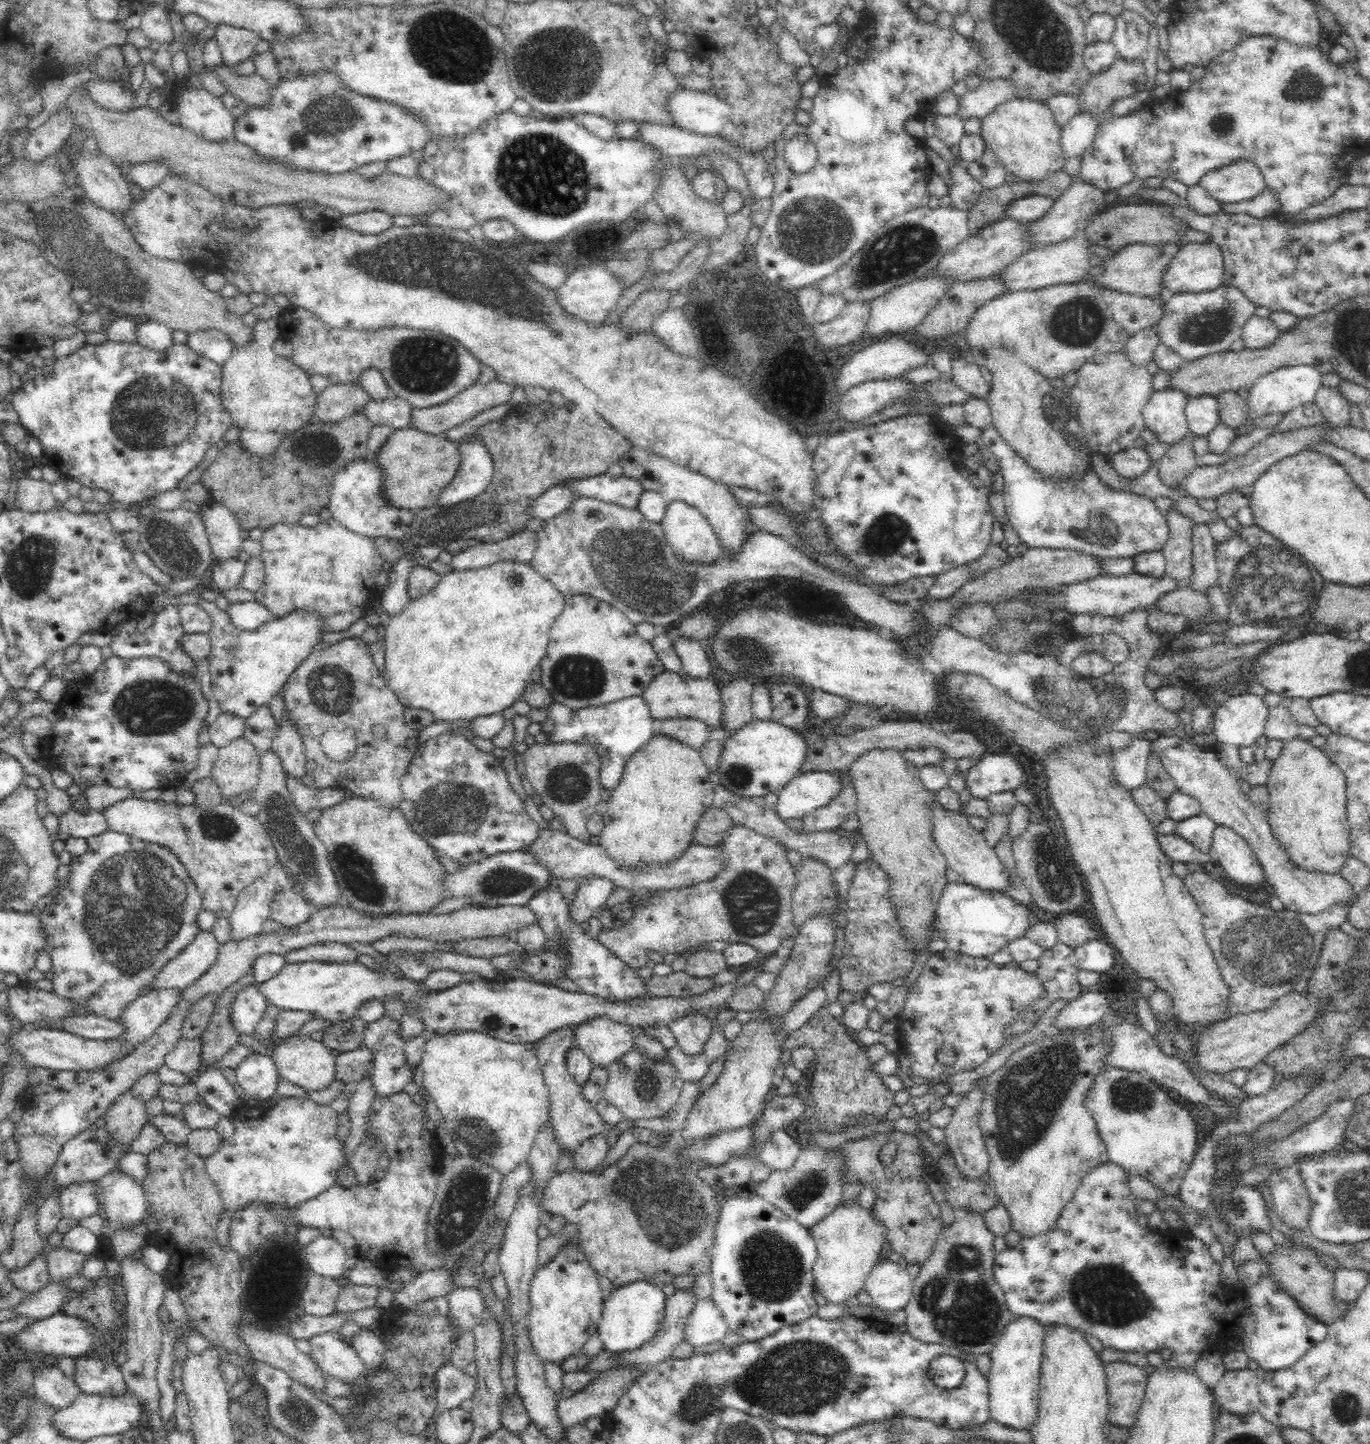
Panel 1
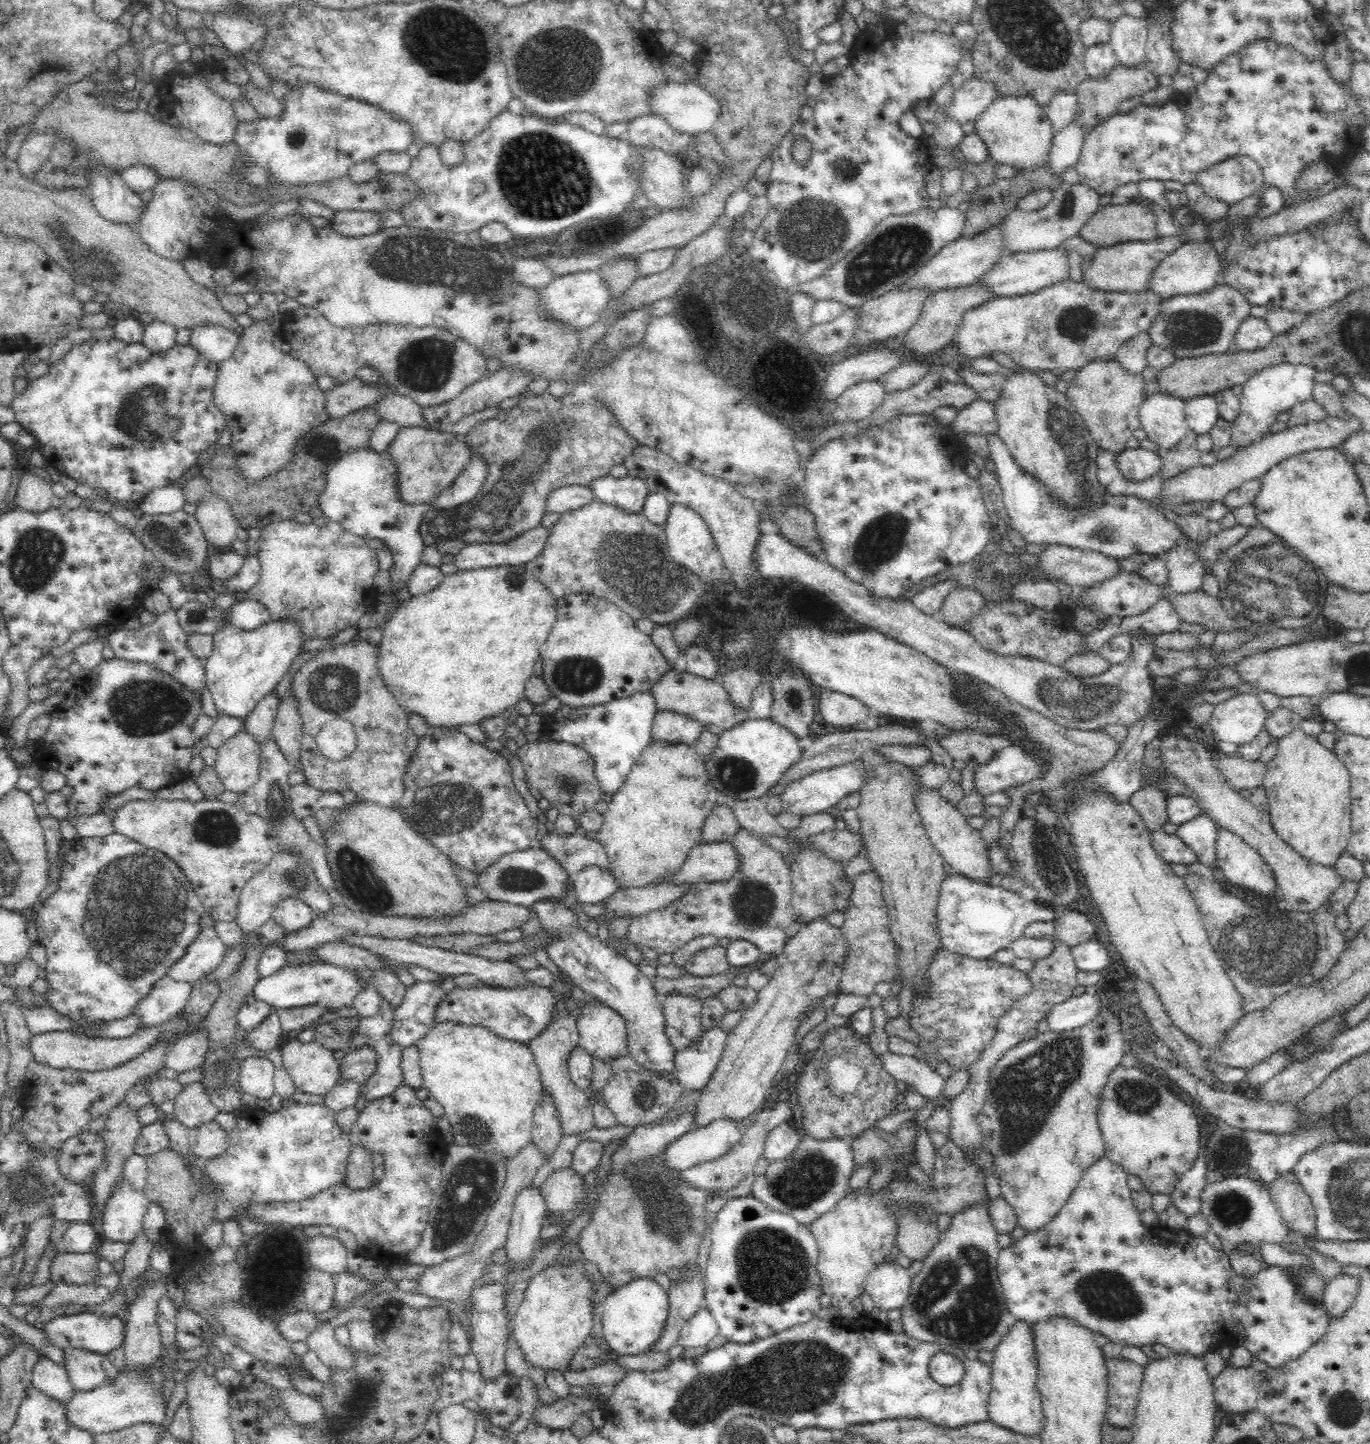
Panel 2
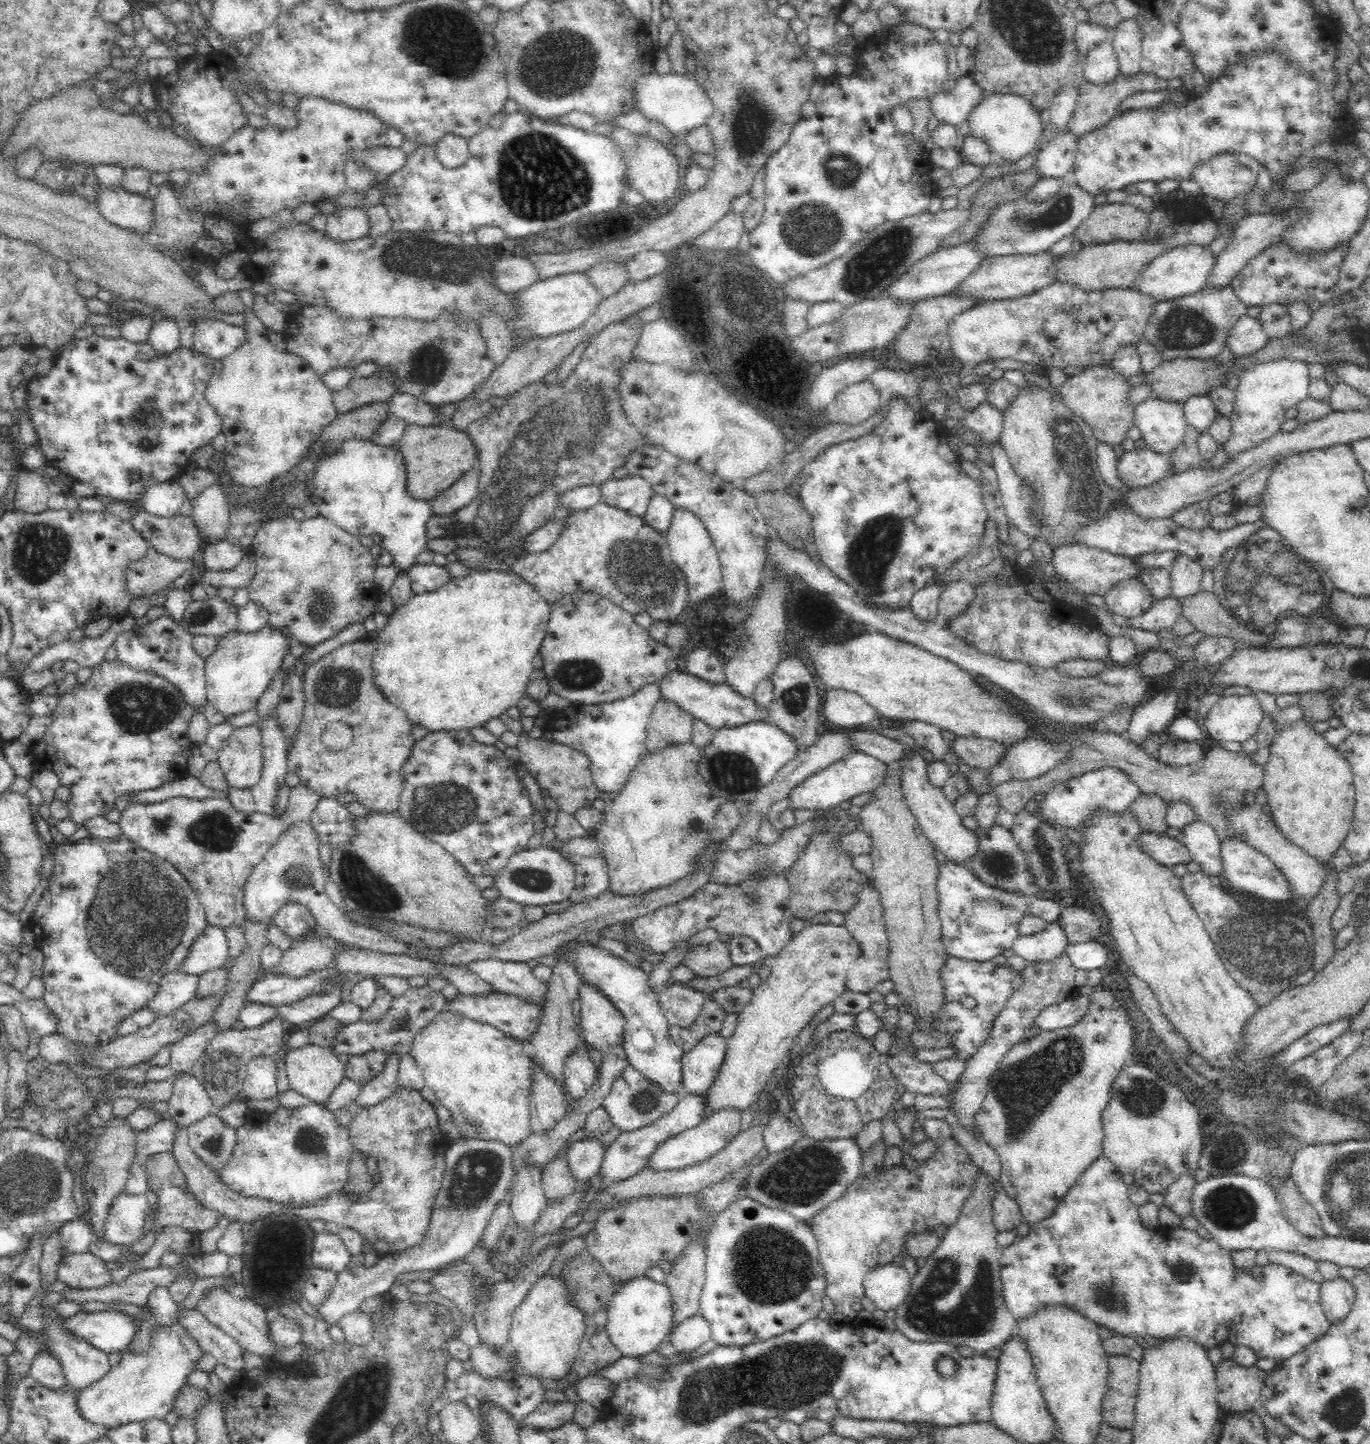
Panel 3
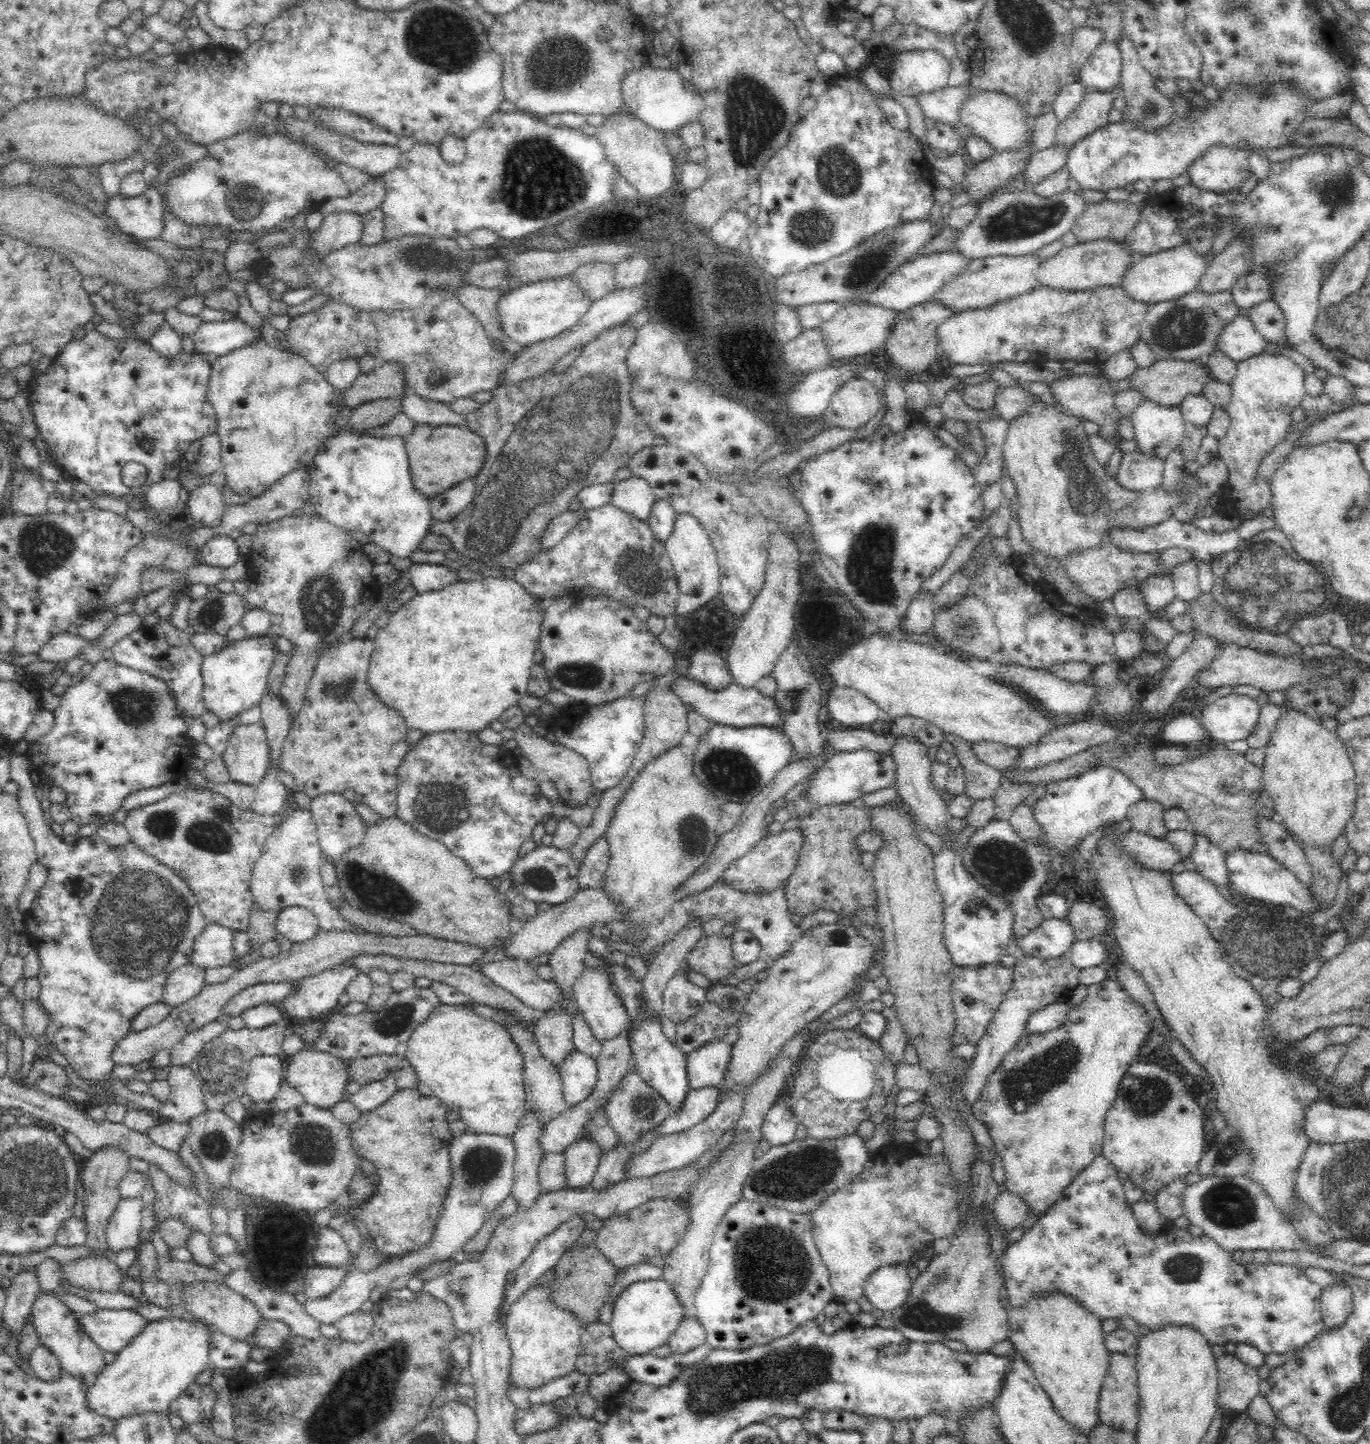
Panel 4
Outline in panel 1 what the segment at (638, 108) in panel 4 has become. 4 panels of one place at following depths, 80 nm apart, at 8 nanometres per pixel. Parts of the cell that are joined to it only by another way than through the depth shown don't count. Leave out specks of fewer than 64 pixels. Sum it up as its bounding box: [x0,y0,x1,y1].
[668,89,732,136]

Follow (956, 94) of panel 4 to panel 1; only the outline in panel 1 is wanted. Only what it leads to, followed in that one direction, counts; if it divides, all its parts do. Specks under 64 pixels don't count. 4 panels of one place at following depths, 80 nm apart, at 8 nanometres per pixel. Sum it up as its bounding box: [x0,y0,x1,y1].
[958,79,1018,120]

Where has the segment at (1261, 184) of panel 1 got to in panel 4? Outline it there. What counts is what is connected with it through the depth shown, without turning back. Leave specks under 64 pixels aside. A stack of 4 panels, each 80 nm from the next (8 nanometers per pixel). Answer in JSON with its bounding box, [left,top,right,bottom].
[1187,146,1250,194]

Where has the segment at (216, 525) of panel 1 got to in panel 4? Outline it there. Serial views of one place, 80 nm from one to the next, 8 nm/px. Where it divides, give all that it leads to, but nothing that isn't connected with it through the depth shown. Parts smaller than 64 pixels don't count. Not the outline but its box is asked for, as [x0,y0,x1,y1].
[186,482,225,527]

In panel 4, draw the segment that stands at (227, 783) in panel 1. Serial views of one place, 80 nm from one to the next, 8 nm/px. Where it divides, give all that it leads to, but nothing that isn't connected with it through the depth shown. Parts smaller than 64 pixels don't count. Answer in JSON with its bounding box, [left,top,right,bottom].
[221,722,268,785]

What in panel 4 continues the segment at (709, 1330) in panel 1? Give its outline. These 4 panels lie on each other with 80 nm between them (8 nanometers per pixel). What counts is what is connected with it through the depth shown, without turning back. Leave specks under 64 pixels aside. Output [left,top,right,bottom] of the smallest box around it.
[667,1316,706,1354]

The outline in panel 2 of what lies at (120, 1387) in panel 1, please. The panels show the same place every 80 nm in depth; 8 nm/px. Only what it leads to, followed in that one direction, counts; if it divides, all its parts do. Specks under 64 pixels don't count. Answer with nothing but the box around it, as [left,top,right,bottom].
[64,1349,118,1391]

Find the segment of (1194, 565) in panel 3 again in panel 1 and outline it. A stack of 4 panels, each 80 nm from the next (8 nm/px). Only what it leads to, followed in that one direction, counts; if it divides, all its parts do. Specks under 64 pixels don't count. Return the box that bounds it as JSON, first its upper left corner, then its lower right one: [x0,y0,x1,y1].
[1163,501,1194,587]

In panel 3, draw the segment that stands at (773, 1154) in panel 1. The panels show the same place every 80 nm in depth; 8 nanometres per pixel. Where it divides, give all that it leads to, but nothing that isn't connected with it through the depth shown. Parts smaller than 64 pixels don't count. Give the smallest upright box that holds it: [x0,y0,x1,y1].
[763,1112,802,1154]

